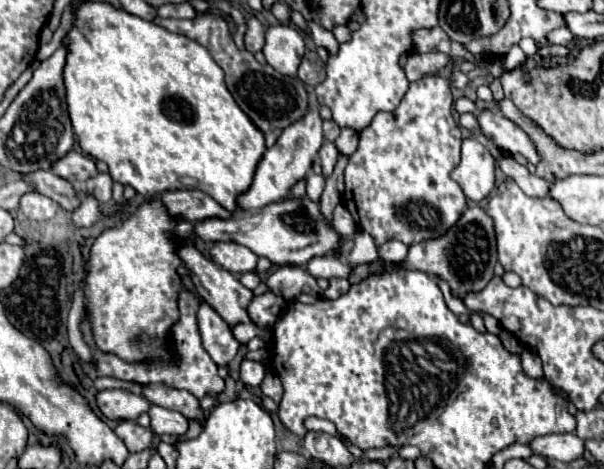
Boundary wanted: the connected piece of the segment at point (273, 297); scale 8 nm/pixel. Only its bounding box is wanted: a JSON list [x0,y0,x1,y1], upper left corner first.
[249,292,287,328]

